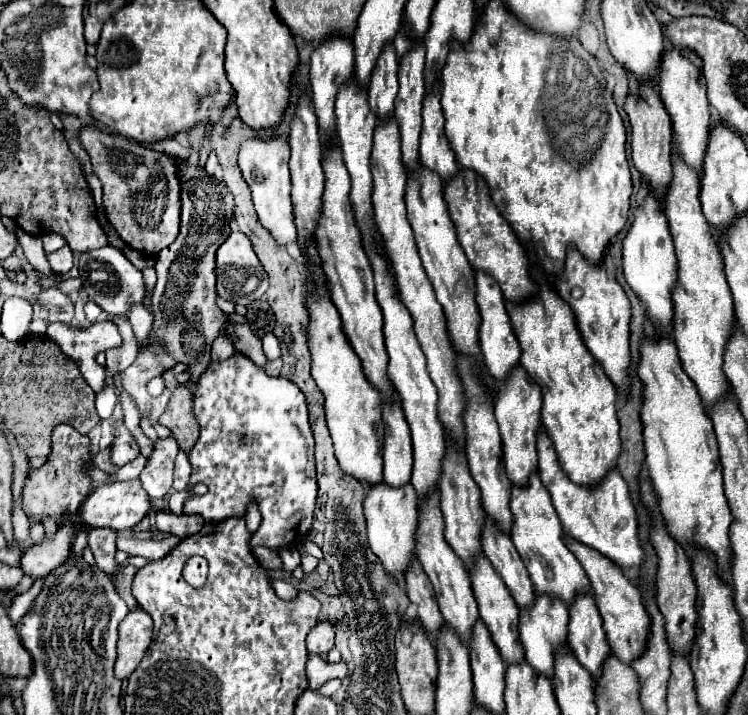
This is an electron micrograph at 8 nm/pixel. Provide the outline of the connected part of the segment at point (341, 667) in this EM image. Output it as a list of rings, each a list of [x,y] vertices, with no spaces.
[[[310,654],[306,663],[306,675],[308,678],[308,687],[316,690],[322,682],[330,678],[342,678],[348,674],[348,664],[338,662],[330,664],[324,661],[319,655]]]

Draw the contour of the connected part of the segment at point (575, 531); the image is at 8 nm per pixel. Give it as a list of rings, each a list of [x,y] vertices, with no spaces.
[[[544,428],[542,434],[538,434],[538,458],[540,458],[540,478],[548,488],[548,492],[552,494],[554,508],[558,510],[564,532],[570,538],[582,542],[584,546],[598,550],[602,556],[610,558],[622,570],[640,568],[644,562],[644,550],[638,538],[638,512],[632,502],[630,488],[626,480],[618,474],[618,470],[612,470],[606,476],[606,480],[598,486],[598,490],[574,484],[562,472],[554,446],[546,436]]]

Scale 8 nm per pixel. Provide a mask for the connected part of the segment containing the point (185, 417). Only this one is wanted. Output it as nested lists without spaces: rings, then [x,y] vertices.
[[[178,386],[160,416],[160,424],[172,430],[180,450],[190,452],[198,440],[198,424],[192,412],[192,392],[186,386]]]

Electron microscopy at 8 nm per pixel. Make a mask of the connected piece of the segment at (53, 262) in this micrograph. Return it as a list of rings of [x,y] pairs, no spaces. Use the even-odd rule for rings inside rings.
[[[64,246],[64,248],[56,250],[54,254],[50,254],[48,262],[50,262],[50,266],[52,266],[54,272],[66,274],[72,268],[72,264],[74,264],[74,254],[72,254],[70,246]]]

